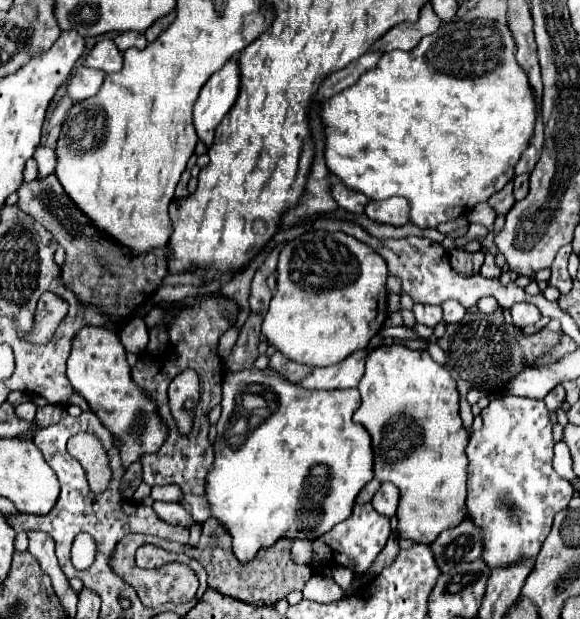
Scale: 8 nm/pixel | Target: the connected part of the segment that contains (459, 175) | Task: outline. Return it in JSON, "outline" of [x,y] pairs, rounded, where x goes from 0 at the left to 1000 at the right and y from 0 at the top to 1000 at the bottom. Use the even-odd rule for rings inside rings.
{"outline":[[[781,32],[781,36],[764,36],[757,48],[747,55],[733,58],[722,65],[722,71],[709,84],[681,81],[681,84],[664,84],[653,94],[653,103],[640,113],[629,116],[616,136],[605,142],[578,152],[574,158],[560,162],[550,174],[553,197],[560,204],[560,265],[571,281],[578,281],[602,307],[629,313],[636,323],[664,323],[678,317],[695,317],[705,323],[709,342],[705,355],[722,365],[722,368],[753,368],[760,359],[778,359],[805,342],[816,339],[819,330],[840,326],[847,313],[860,310],[881,288],[884,288],[884,271],[902,249],[902,242],[912,236],[912,223],[919,216],[922,204],[922,187],[926,187],[926,171],[922,158],[916,149],[916,139],[909,132],[909,120],[895,110],[888,97],[888,68],[881,58],[881,48],[867,36],[853,32]]]}

